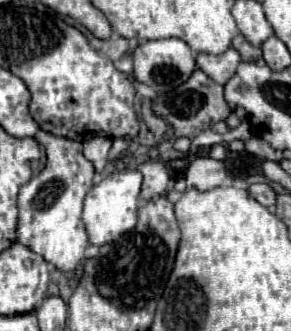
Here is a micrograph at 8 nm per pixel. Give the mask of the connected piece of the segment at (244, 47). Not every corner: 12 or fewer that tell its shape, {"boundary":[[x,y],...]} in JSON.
{"boundary":[[243,35],[233,39],[231,47],[243,61],[257,61],[261,47],[251,45]]}

